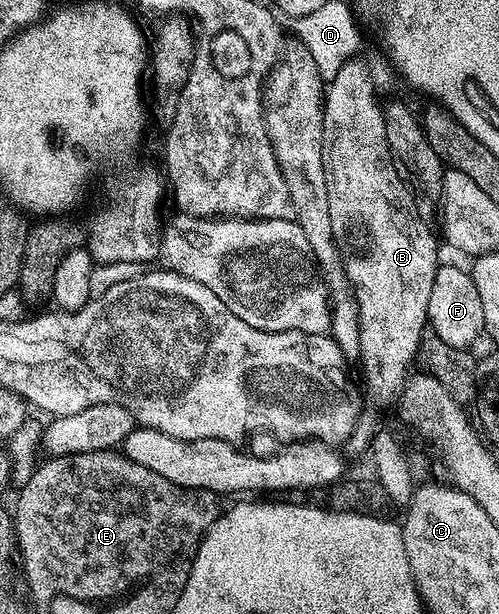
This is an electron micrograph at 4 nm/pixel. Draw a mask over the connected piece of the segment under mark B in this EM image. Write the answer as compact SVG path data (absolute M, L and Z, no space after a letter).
M355 56L343 63L338 74L327 83L323 91L324 100L324 139L322 140L322 160L326 172L326 197L330 203L330 225L334 228L334 240L338 244L338 252L344 261L346 272L352 291L358 304L358 316L360 317L360 357L359 363L364 364L364 376L368 380L368 386L380 398L395 399L399 395L406 379L409 377L408 365L414 362L420 349L420 338L426 332L428 326L428 305L430 304L430 291L434 288L434 276L438 259L436 259L436 238L432 235L429 223L420 215L416 207L416 201L412 199L412 192L406 188L406 184L398 176L398 172L392 163L390 148L386 144L386 124L381 103L376 103L376 90L372 87L372 74L368 66L360 56Z

